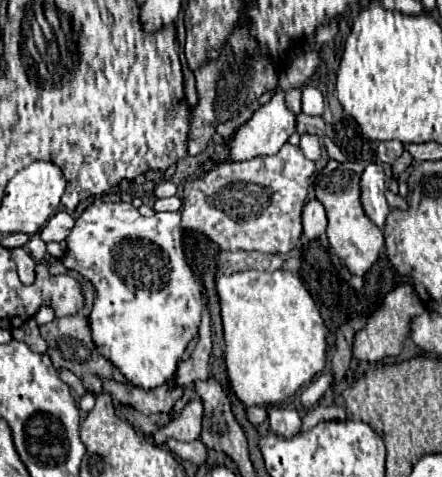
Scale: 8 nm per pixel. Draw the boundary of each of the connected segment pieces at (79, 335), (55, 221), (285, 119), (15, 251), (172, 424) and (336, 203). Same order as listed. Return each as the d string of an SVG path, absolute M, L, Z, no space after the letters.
M52 262L49 265L50 274L62 274L66 272L67 274L73 275L76 280L82 285L82 292L85 298L85 304L76 314L72 316L66 316L66 318L54 318L50 324L44 324L40 326L40 332L44 336L44 340L48 342L48 356L54 364L54 368L66 368L70 372L74 372L82 382L84 382L84 388L92 394L98 394L102 392L102 382L104 380L114 380L116 378L116 366L112 366L106 358L102 358L98 352L96 352L96 346L92 344L92 338L90 338L90 330L88 330L88 316L91 312L93 302L95 299L94 287L77 274L75 271L70 271L62 266L62 262Z
M60 210L44 224L44 228L40 230L40 238L44 242L52 242L52 240L62 242L70 234L72 228L74 228L74 218L68 212Z
M276 88L272 100L264 106L260 106L228 140L228 154L222 162L242 162L242 160L250 160L256 156L264 156L264 154L276 154L282 144L286 144L286 140L290 138L290 134L294 134L294 126L296 126L296 116L286 108L286 104L282 102L282 90Z
M12 248L10 254L12 254L12 260L14 260L16 266L18 266L20 280L32 284L32 282L34 282L34 268L36 268L36 262L32 260L32 256L30 256L24 248Z
M192 400L176 420L170 420L164 428L160 428L154 434L154 442L156 446L164 446L168 438L192 442L200 436L200 430L202 430L202 402Z
M328 160L328 164L316 174L314 180L316 200L322 202L328 218L328 230L326 230L328 242L338 254L338 258L346 264L346 268L356 276L364 276L368 272L368 268L378 260L380 248L384 246L382 230L366 216L360 202L362 172L364 172L364 164Z

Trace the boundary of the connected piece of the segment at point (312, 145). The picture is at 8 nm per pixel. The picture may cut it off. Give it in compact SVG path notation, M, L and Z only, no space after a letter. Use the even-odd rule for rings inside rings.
M302 134L300 136L300 150L308 160L318 160L320 156L320 140L314 134Z

